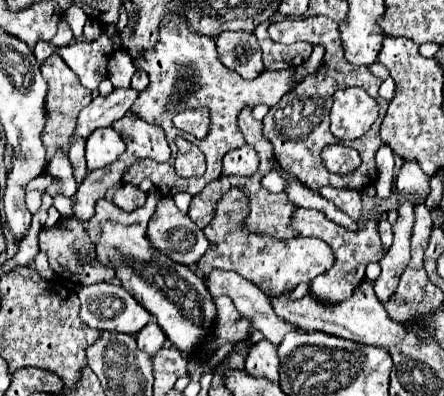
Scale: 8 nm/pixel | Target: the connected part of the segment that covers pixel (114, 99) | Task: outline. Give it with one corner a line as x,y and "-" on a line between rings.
114,90
112,94
108,94
106,98
98,96
94,98
78,116
78,124
76,130
70,138
70,152
68,158
72,162
74,168
74,178
76,184
80,184
86,178
86,158
84,158
84,146
86,146
86,138
102,126
110,126
116,120
120,120
130,106
136,102
138,98
138,90

